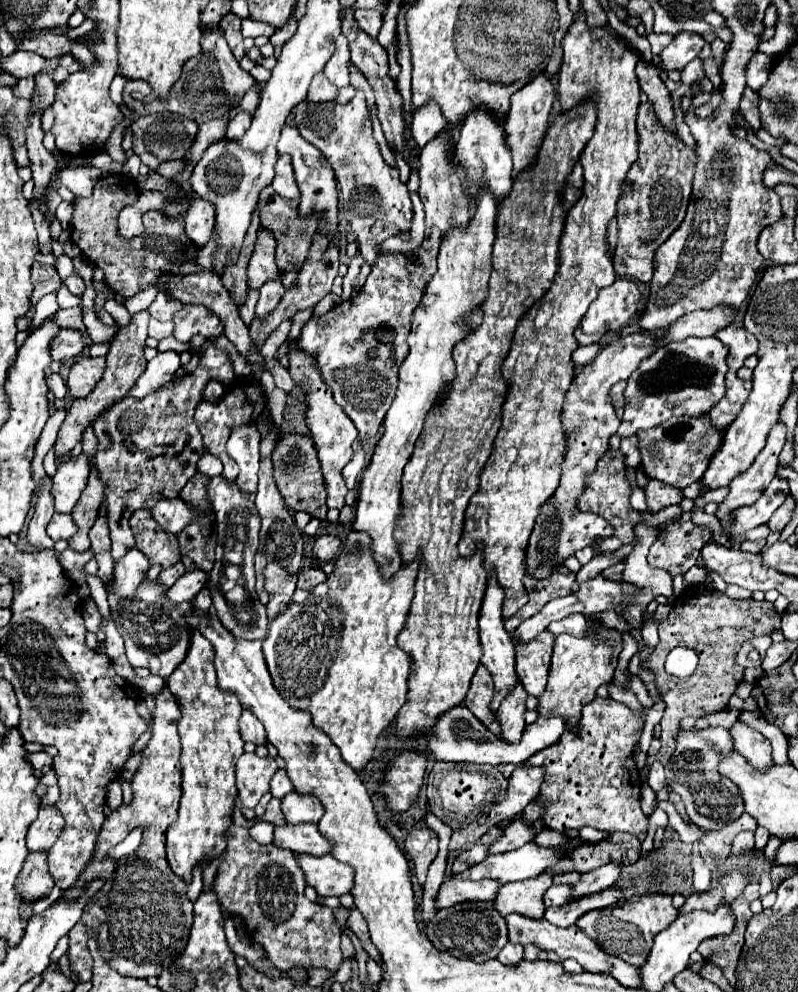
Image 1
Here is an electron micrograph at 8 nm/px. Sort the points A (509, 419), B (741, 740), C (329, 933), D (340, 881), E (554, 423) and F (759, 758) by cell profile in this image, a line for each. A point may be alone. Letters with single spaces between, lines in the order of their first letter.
A E
B F
C
D

